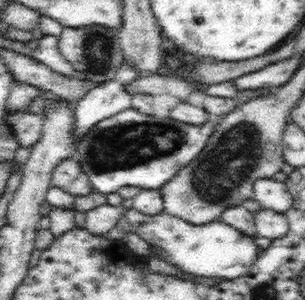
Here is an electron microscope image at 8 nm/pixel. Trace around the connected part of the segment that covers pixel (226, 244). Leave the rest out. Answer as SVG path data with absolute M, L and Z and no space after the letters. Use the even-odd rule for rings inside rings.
M134 208L127 210L125 217L132 227L133 233L158 248L159 255L155 257L187 272L189 276L222 278L224 281L233 280L248 273L261 251L255 243L256 237L245 235L223 221L194 225L164 212L151 216Z

